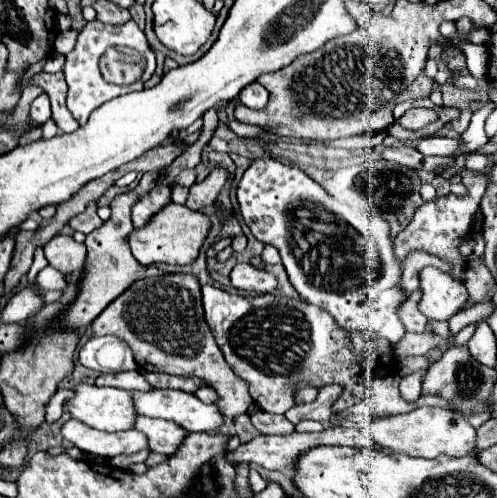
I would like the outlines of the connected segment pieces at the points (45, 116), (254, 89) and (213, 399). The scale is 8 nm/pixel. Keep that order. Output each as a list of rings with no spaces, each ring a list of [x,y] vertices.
[[[39,94],[31,102],[31,122],[37,126],[43,126],[51,118],[51,106],[47,100],[47,94]]]
[[[251,84],[247,88],[243,88],[243,92],[239,94],[239,100],[241,104],[245,104],[247,108],[253,108],[253,110],[263,110],[269,102],[269,92],[259,84]]]
[[[203,386],[195,392],[195,396],[201,400],[201,402],[207,402],[207,404],[217,404],[219,402],[219,394],[211,388],[211,386]]]

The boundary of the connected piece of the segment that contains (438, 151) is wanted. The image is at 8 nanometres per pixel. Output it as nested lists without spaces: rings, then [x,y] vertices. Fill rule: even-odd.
[[[431,136],[423,138],[417,144],[417,150],[423,154],[433,154],[433,156],[455,156],[457,150],[461,148],[461,140],[457,138],[441,138],[441,136]]]

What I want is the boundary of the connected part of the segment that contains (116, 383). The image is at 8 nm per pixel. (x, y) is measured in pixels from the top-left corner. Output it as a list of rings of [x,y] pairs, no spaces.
[[[133,370],[133,372],[117,372],[117,374],[99,374],[95,384],[97,386],[123,388],[123,390],[151,390],[151,384],[137,370]]]

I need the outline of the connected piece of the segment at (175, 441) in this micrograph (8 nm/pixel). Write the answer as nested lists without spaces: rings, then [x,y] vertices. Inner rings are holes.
[[[135,416],[133,428],[147,436],[149,448],[153,452],[161,452],[161,454],[167,454],[167,456],[177,452],[179,444],[183,442],[183,438],[187,434],[175,422],[159,420],[159,418],[147,418],[147,416]]]

